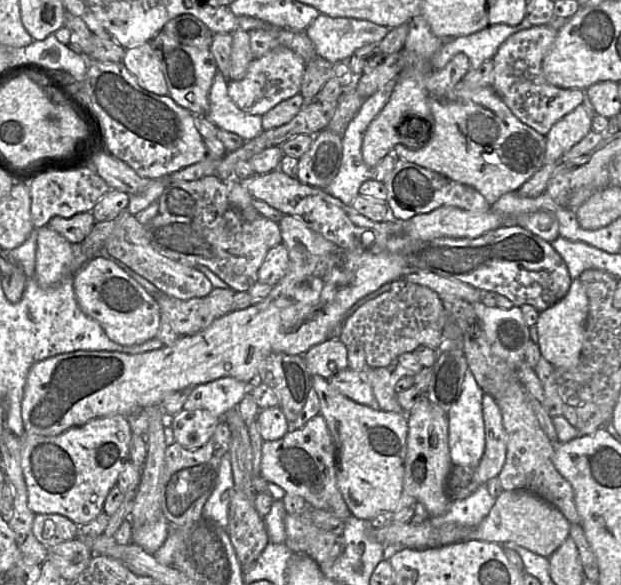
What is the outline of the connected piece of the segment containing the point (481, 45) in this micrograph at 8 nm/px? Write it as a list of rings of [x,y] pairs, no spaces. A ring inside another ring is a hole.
[[[524,18],[516,26],[494,24],[476,33],[456,37],[449,43],[442,43],[439,50],[425,66],[425,69],[427,69],[427,73],[442,69],[458,53],[464,53],[469,59],[471,68],[477,69],[485,61],[493,58],[500,45],[509,36],[530,27],[532,27],[532,24]]]

